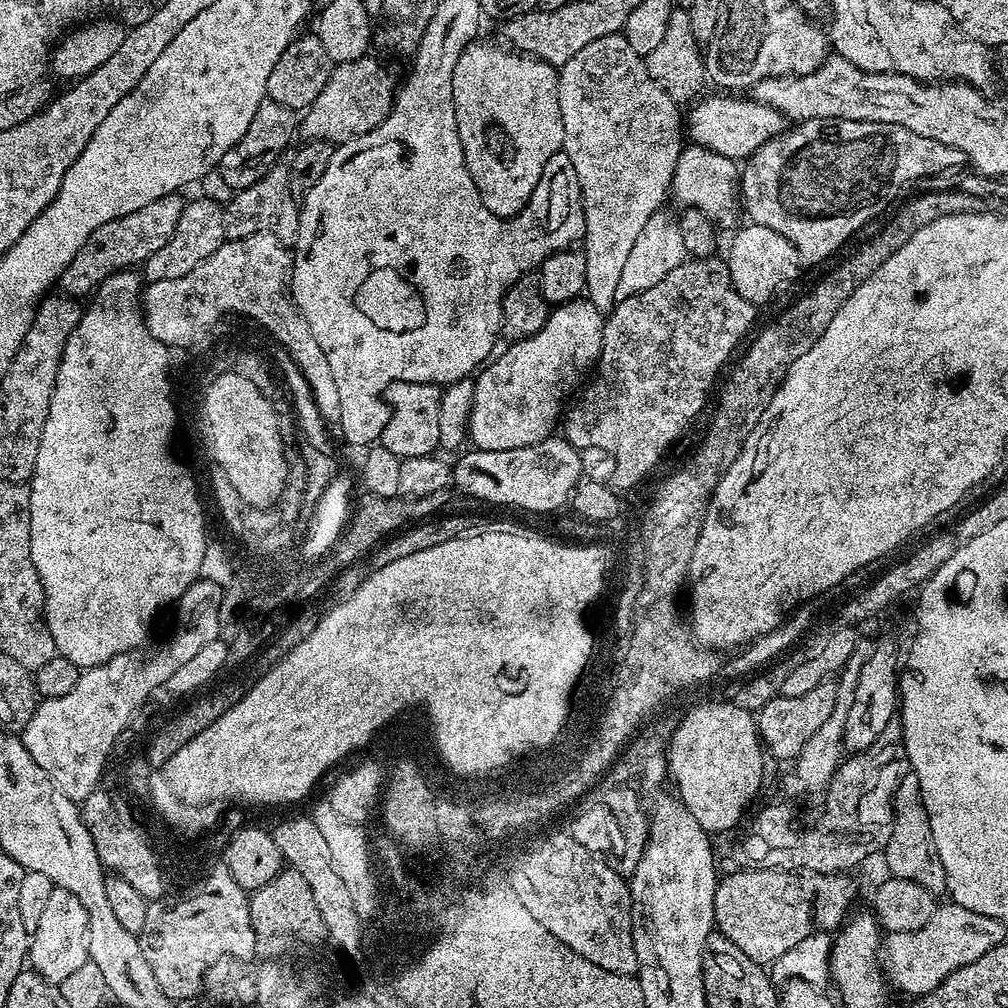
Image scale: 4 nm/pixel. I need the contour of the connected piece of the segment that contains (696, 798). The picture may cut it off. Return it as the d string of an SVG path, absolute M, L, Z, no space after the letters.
M708 702L697 703L690 711L683 713L680 718L680 724L674 730L673 738L668 743L668 753L666 755L666 768L676 779L675 795L681 804L686 806L686 810L690 810L690 814L694 814L694 818L698 822L698 826L702 826L705 832L715 834L715 832L728 832L740 819L744 816L744 811L748 808L748 803L756 796L756 791L760 788L760 783L764 780L764 760L766 761L766 752L760 743L760 734L756 730L756 722L753 713L748 712L745 708L739 708L735 702L728 704L704 704Z

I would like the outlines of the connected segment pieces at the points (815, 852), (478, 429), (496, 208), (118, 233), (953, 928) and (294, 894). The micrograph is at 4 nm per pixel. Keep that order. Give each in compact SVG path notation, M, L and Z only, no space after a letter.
M899 719L886 722L882 734L866 750L853 752L841 759L828 787L822 793L824 805L820 817L809 828L803 828L796 812L788 804L772 804L764 808L752 820L752 825L740 836L736 852L745 860L745 865L753 868L777 868L780 872L818 872L821 874L844 874L855 864L863 862L867 856L883 853L890 842L892 833L892 795L898 782L909 767L904 735Z
M585 298L555 305L549 311L546 324L542 326L542 330L538 330L538 334L509 343L508 349L500 357L497 355L491 362L485 363L474 380L474 398L468 419L471 443L476 443L473 445L479 450L514 450L537 444L553 435L555 428L552 427L555 424L557 427L562 416L560 403L564 400L564 392L571 390L575 380L583 381L600 358L605 319L605 313L596 309Z
M473 42L465 48L454 66L452 89L458 122L458 138L466 158L466 170L478 186L478 194L495 216L514 218L528 205L546 162L564 147L562 110L558 106L558 72L552 65L496 44Z
M171 192L157 198L155 202L149 202L147 206L142 206L142 210L134 210L134 214L126 214L98 226L98 230L94 230L94 234L86 238L82 250L74 254L70 266L66 266L66 270L60 275L59 291L68 298L84 298L95 293L114 273L143 265L144 260L150 258L150 254L162 250L162 246L170 242L174 230L178 230L178 218L182 218L186 203L185 197L182 197L180 192Z
M951 902L941 903L934 910L930 922L917 932L889 932L882 940L882 967L891 987L911 998L930 994L951 972L963 964L974 962L1006 938L1006 925L998 918L974 914L966 906Z
M285 867L272 881L253 891L248 905L257 937L271 938L276 932L284 932L292 938L311 938L318 944L326 941L328 927L322 918L322 910L318 910L318 902L314 902L314 894L306 878L302 878L302 874L298 874L290 867Z

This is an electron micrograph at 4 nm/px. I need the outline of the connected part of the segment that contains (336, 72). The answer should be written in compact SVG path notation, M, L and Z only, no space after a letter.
M367 54L354 61L342 61L333 67L322 94L314 98L299 121L298 132L305 141L324 140L333 146L345 144L374 130L390 114L398 80L396 84L387 66L379 64L372 56Z

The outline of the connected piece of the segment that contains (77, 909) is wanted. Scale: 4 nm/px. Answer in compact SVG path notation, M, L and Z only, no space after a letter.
M53 887L38 930L30 933L28 960L31 971L37 972L51 984L59 986L70 974L75 974L88 960L90 918L86 906L64 888Z

